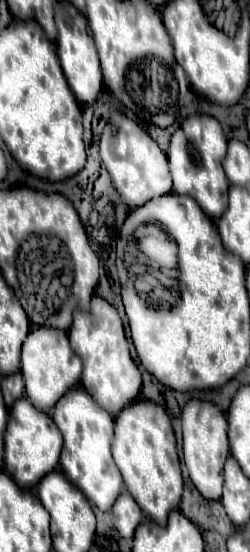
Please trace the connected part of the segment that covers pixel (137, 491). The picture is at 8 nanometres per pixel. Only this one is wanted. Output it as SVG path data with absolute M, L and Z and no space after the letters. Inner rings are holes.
M134 400L126 406L114 420L112 456L140 510L144 510L144 514L154 522L166 522L168 512L176 510L180 504L184 482L180 474L174 430L164 408L148 400Z

